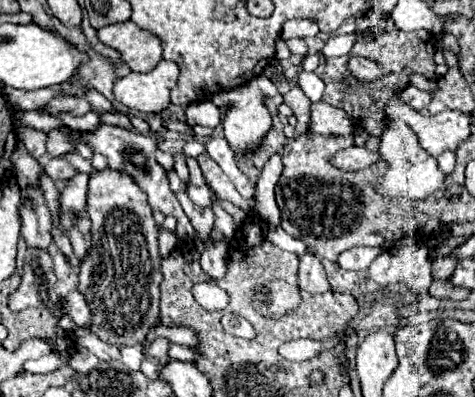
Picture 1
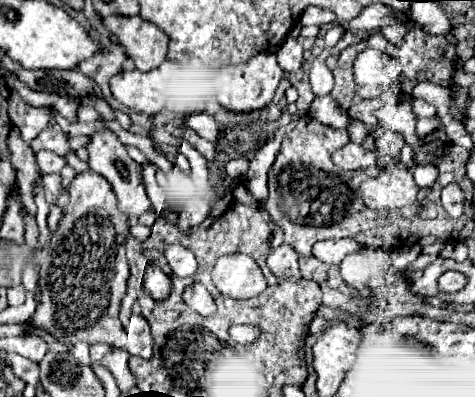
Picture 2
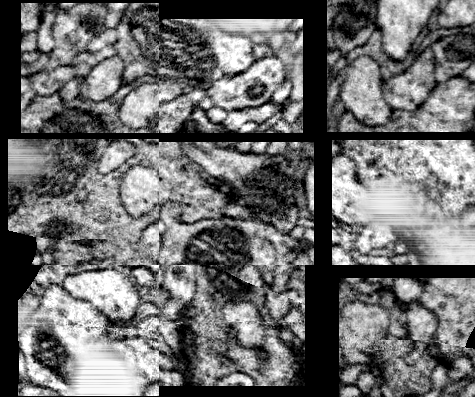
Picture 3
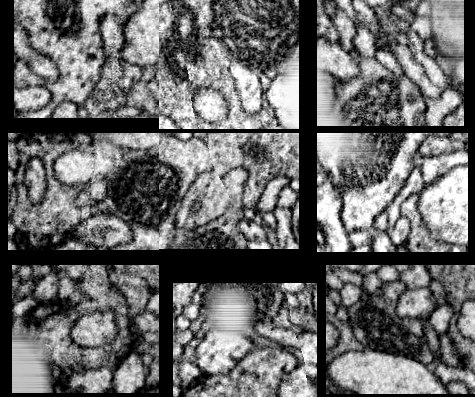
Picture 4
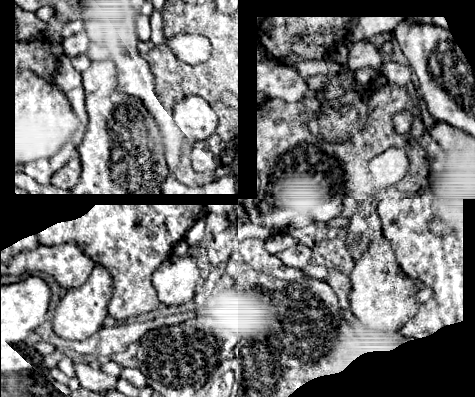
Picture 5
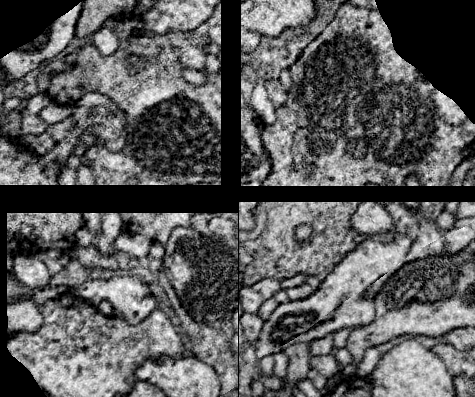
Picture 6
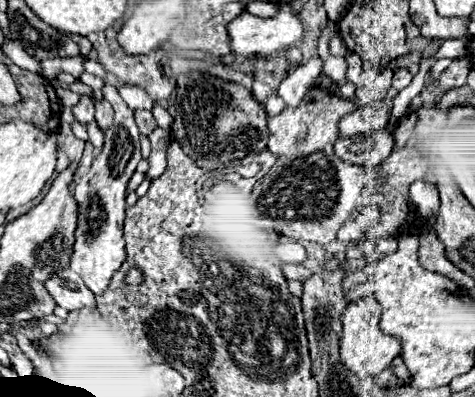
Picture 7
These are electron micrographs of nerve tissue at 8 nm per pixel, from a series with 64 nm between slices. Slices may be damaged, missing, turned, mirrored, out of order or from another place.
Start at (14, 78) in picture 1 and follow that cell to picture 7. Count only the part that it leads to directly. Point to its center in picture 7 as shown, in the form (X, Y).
(78, 0)

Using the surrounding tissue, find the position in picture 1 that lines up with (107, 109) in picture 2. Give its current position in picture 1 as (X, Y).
(116, 110)

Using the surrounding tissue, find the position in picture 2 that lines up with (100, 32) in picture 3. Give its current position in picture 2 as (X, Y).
(75, 363)

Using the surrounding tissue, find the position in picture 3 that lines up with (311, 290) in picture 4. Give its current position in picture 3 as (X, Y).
(279, 117)

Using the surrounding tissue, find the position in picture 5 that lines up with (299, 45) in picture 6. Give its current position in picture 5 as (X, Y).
(339, 293)

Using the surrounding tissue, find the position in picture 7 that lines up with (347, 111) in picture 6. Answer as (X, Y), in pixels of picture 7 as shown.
(226, 316)

